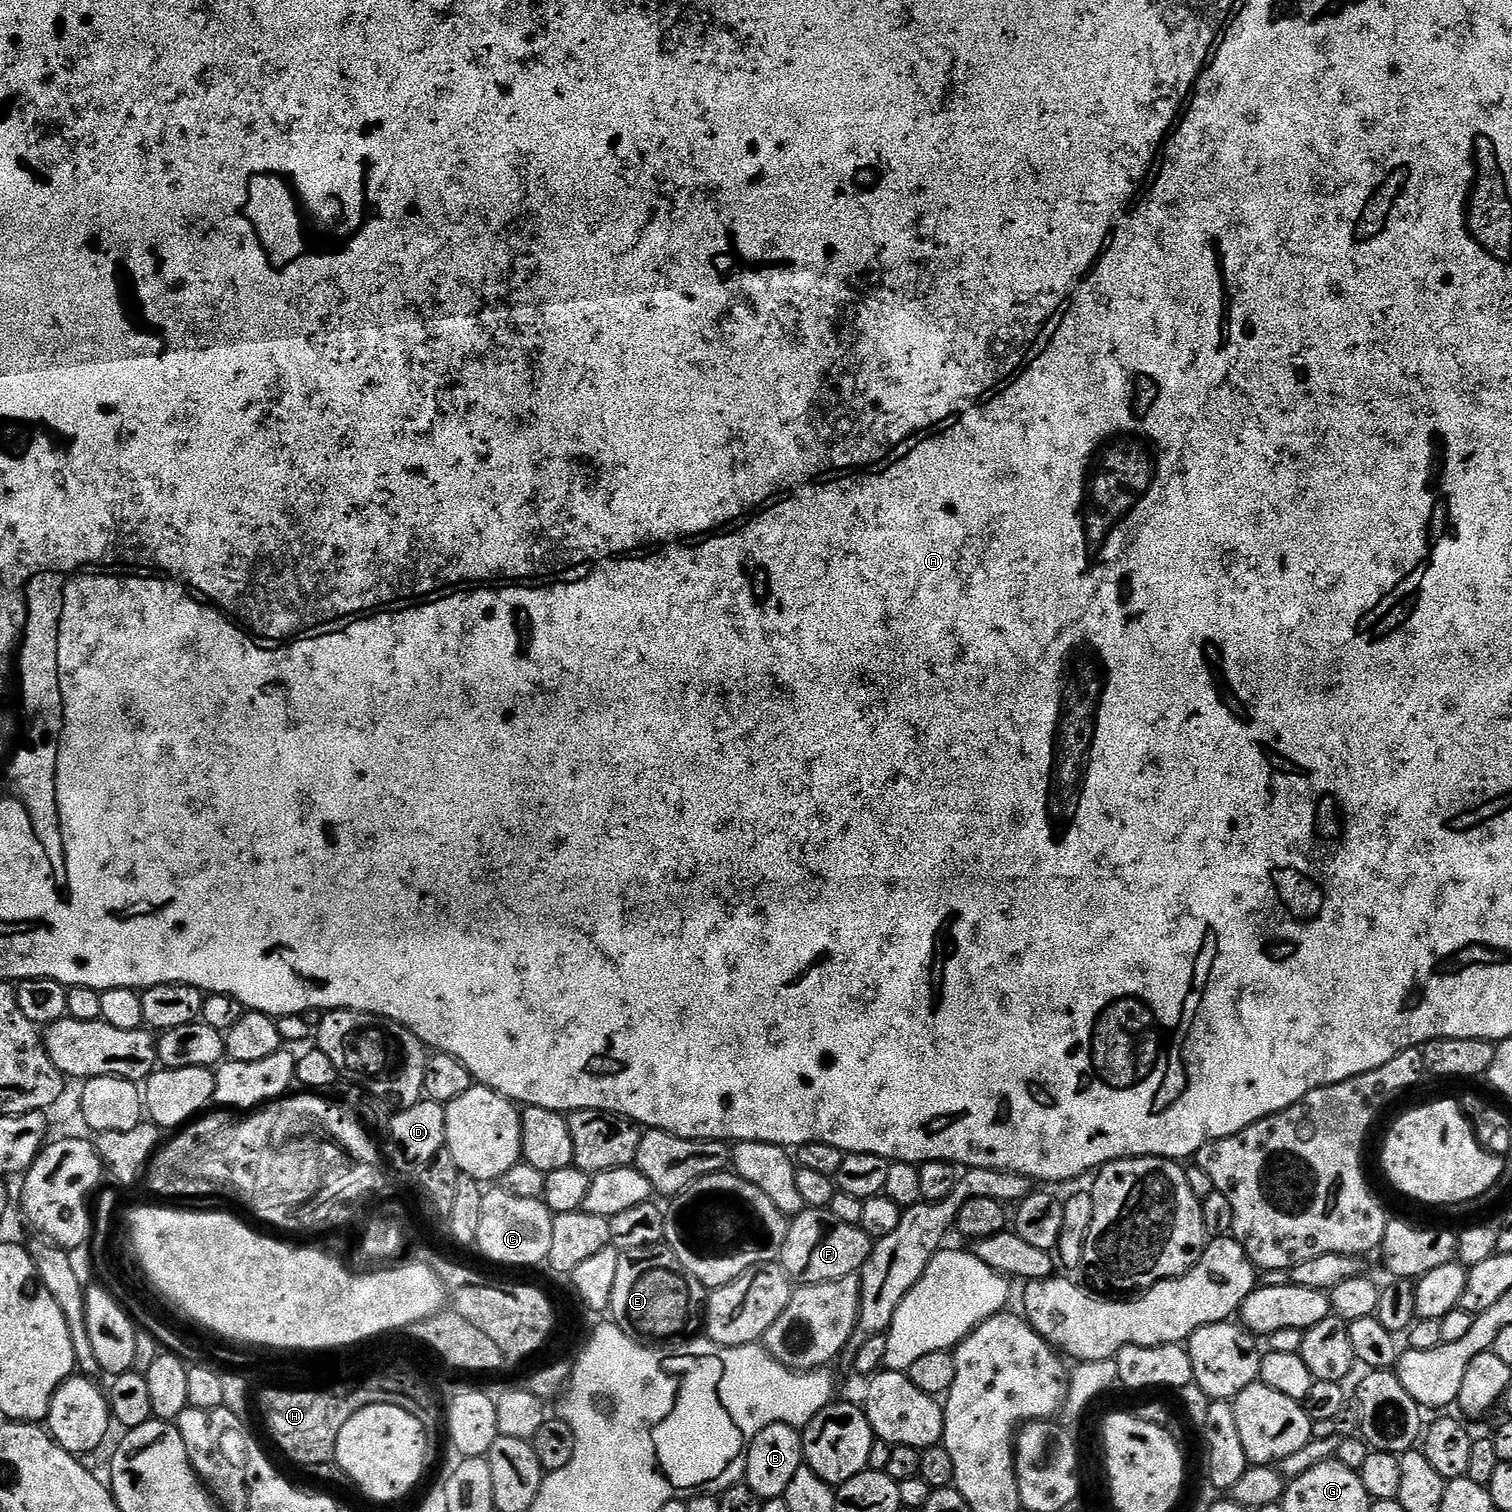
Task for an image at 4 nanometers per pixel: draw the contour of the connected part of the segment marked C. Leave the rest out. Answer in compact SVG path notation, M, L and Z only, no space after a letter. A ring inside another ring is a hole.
M499 1186L485 1191L482 1198L482 1214L478 1225L478 1238L475 1247L488 1260L496 1264L541 1264L550 1254L550 1226L553 1212L544 1205L543 1200L517 1198L506 1194Z

